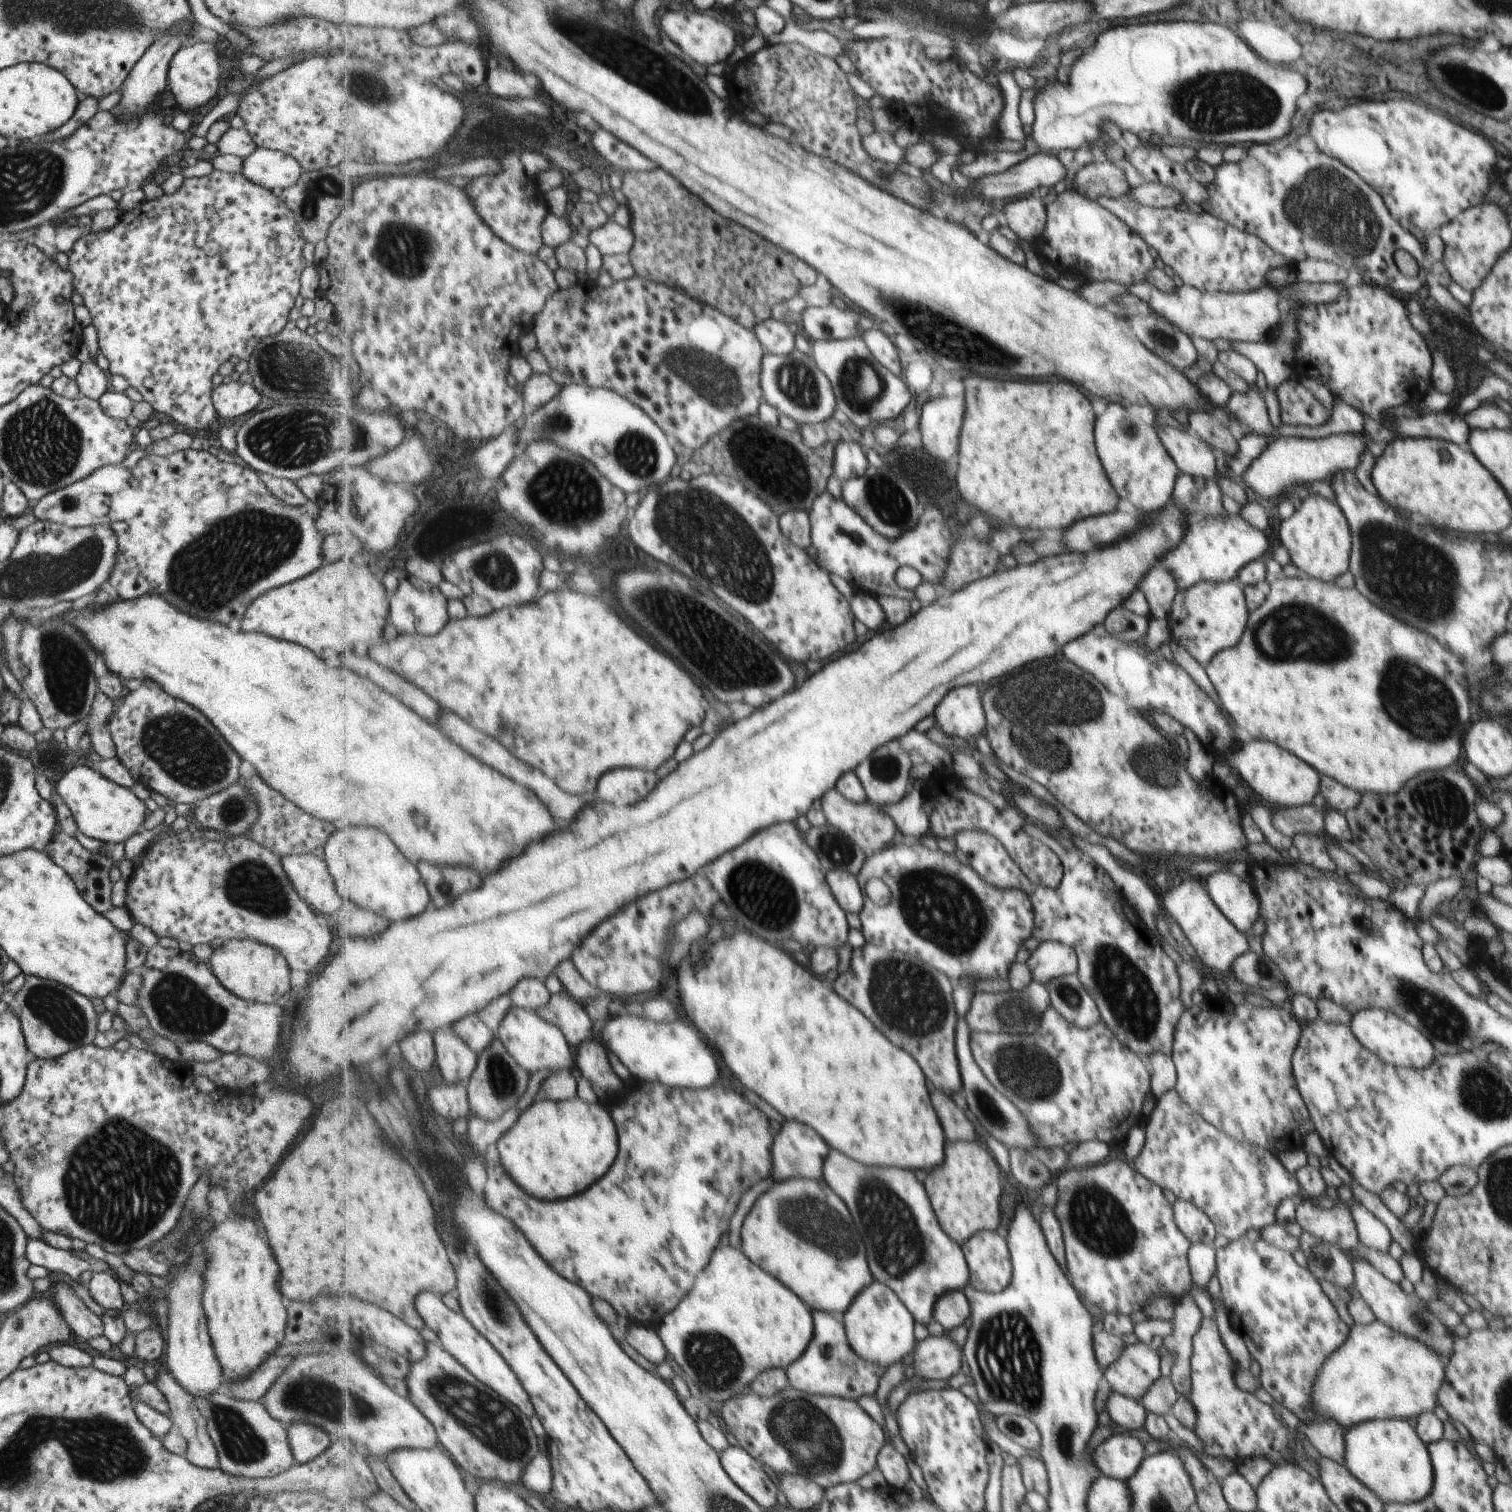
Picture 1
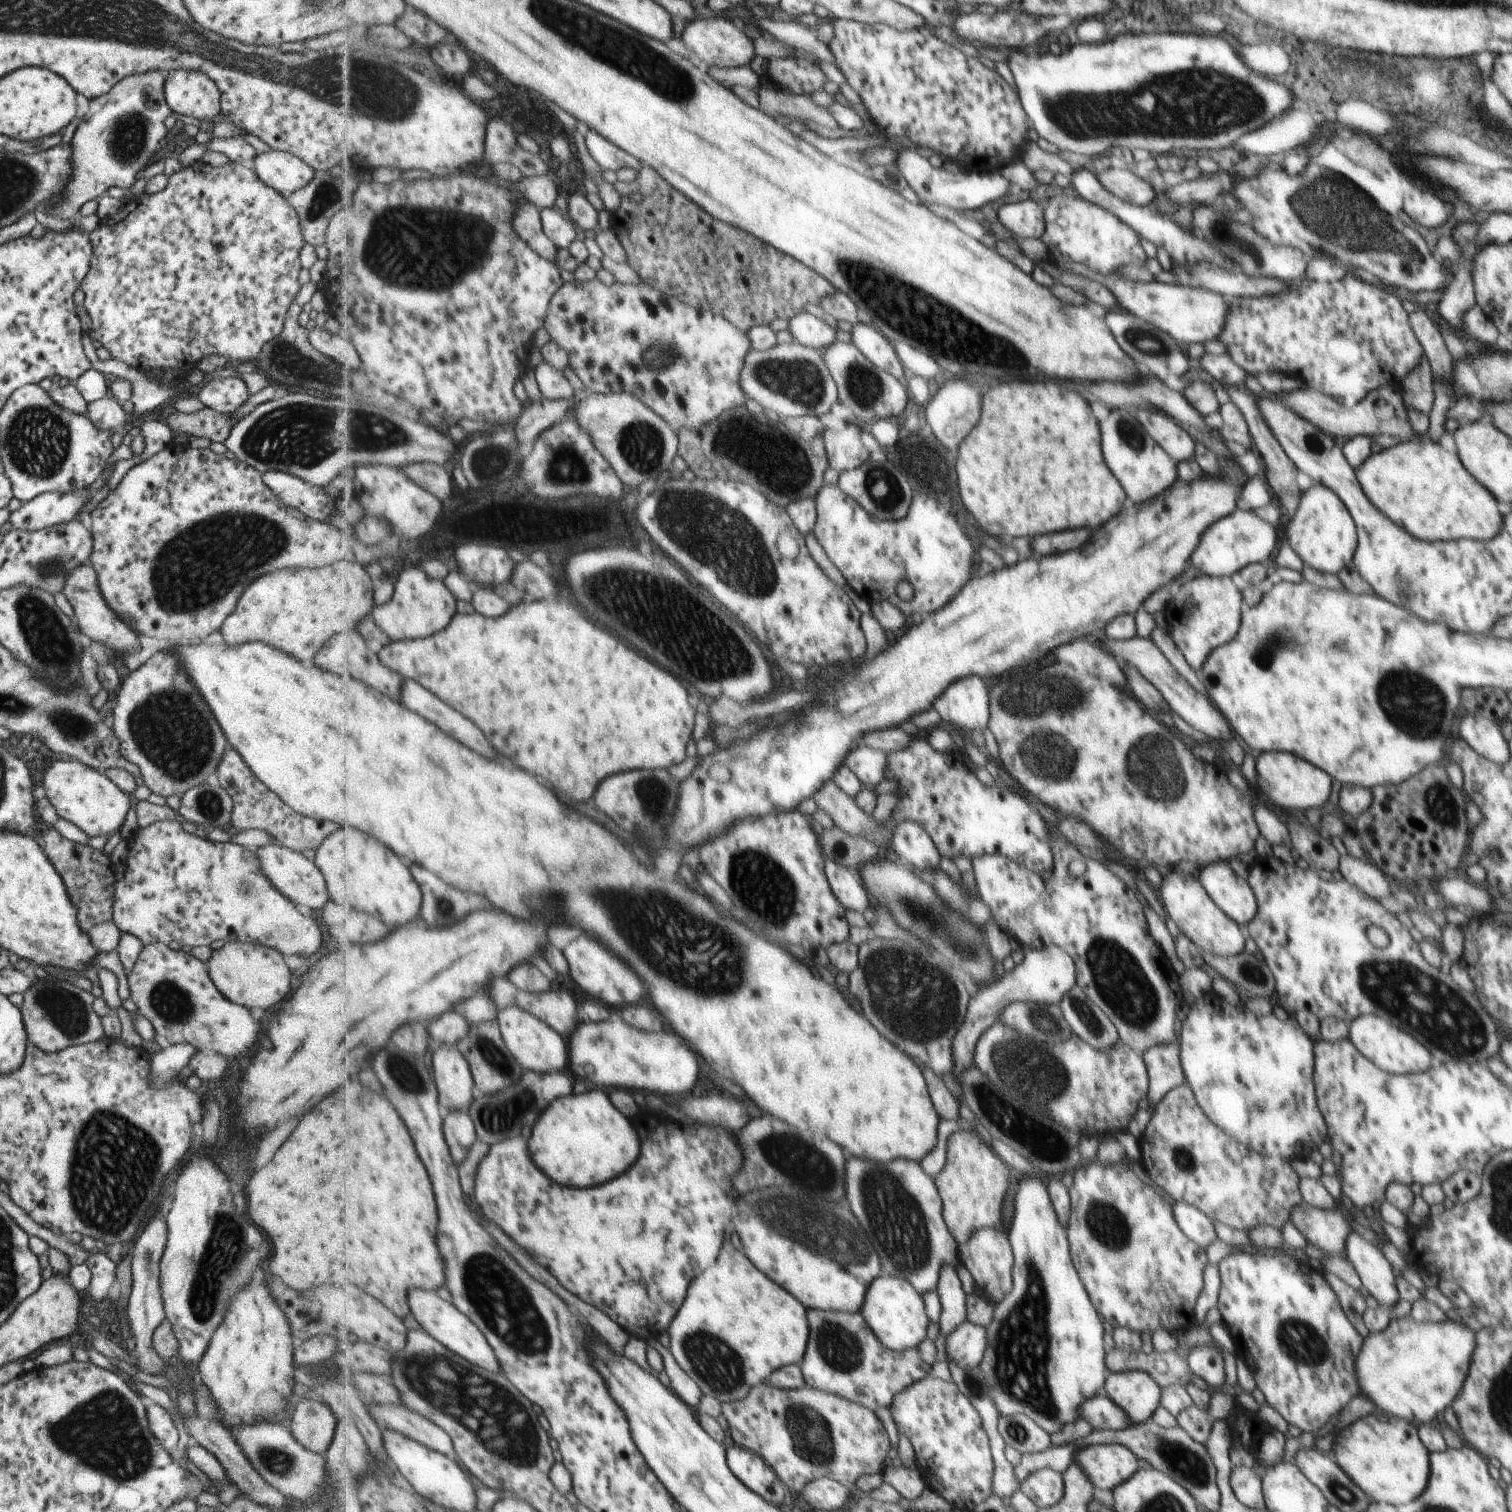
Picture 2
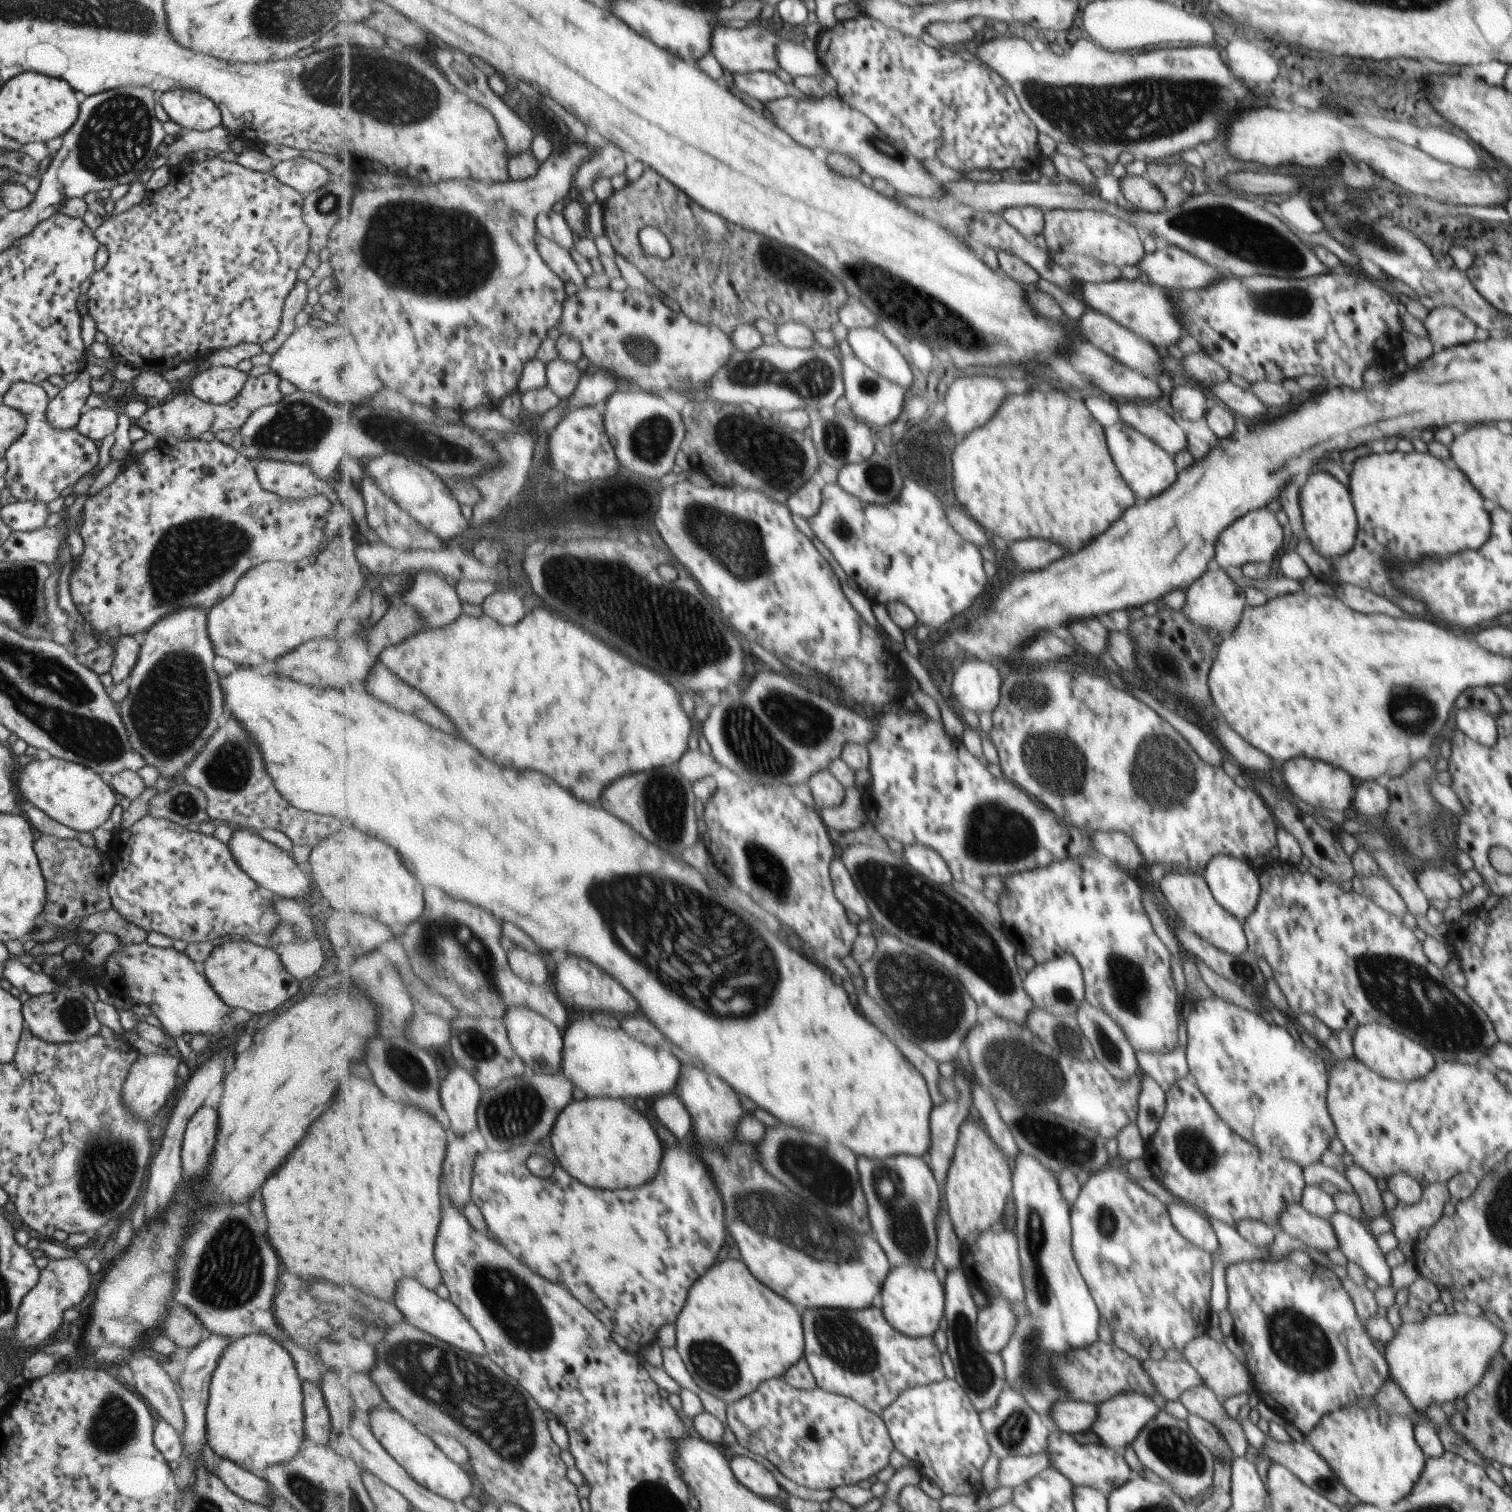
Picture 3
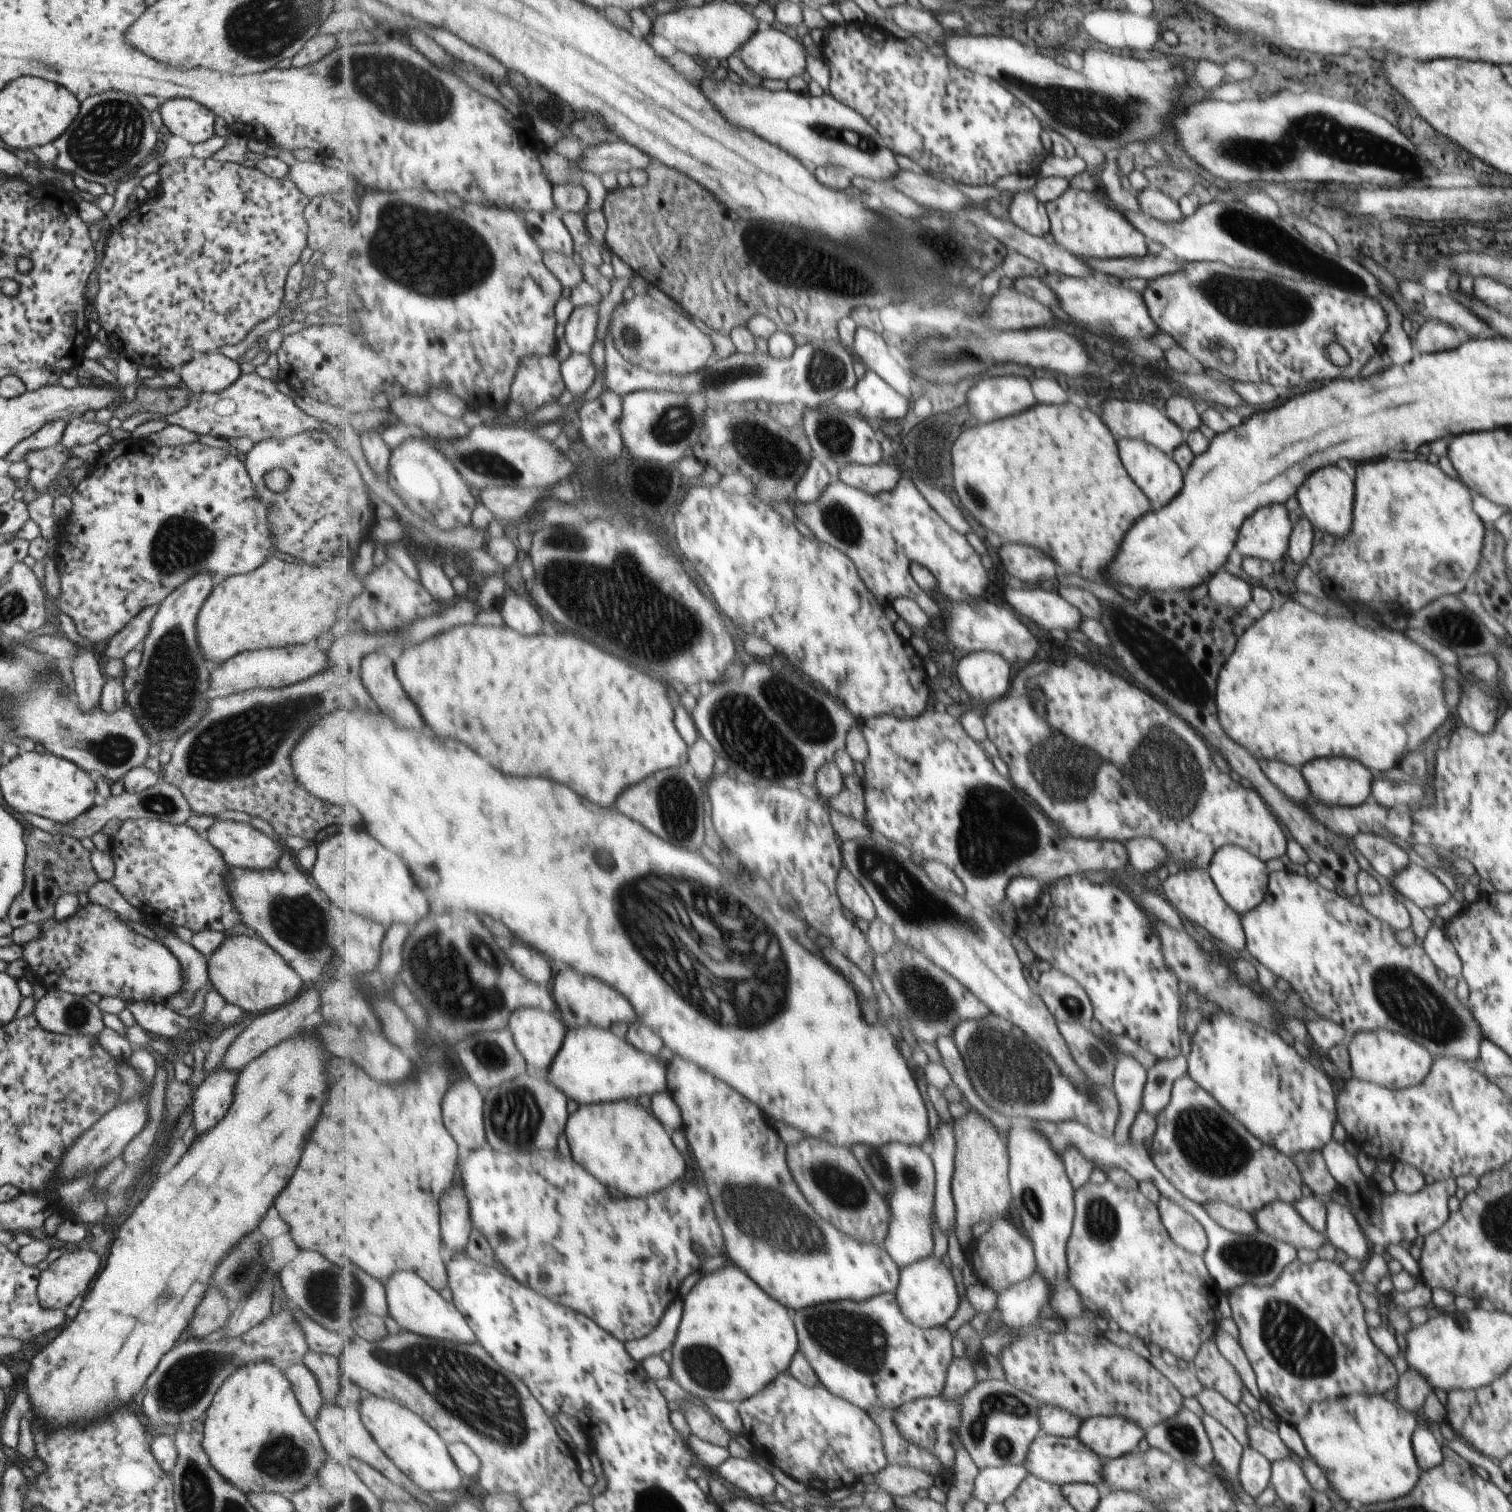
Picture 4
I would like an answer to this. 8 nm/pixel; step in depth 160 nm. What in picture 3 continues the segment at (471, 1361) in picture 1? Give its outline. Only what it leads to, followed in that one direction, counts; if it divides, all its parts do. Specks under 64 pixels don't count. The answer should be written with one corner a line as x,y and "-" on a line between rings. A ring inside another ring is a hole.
405,1277
398,1284
396,1290
395,1304
405,1315
407,1321
417,1328
432,1334
439,1340
448,1342
465,1352
473,1354
485,1354
486,1346
480,1332
469,1322
468,1317
450,1299
441,1298
436,1291
427,1288
413,1277

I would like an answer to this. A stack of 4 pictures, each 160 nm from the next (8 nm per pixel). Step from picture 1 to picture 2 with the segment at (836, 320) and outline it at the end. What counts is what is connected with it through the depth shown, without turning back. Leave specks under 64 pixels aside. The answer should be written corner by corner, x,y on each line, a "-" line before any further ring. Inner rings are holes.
809,312
790,320
788,331
793,340
814,349
826,350
835,342
835,330

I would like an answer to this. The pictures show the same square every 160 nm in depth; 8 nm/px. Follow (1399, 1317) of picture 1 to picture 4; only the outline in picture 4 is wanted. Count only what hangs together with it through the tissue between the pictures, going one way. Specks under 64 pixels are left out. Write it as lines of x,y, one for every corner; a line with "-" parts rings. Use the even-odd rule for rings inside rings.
1325,1199
1327,1224
1323,1235
1335,1246
1339,1256
1347,1256
1363,1263
1367,1258
1367,1240
1349,1209

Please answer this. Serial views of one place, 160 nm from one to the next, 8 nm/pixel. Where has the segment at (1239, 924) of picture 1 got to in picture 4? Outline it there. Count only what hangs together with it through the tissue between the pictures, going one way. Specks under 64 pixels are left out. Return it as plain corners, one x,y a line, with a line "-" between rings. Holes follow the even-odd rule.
1234,844
1220,847
1212,856
1207,870
1217,892
1235,912
1243,915
1264,900
1268,886
1265,863
1253,856
1247,849

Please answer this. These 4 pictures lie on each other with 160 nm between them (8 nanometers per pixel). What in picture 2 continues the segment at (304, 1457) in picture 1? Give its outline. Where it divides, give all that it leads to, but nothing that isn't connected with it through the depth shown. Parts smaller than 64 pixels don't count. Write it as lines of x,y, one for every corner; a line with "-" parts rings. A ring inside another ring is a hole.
301,1397
292,1411
288,1427
304,1449
323,1453
331,1442
337,1417
321,1400

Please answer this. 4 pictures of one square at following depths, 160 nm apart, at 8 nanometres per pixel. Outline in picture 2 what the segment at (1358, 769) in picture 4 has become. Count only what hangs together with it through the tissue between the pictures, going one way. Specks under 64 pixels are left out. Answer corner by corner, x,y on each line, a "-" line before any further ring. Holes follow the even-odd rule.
1261,753
1254,760
1257,782
1275,805
1287,810
1307,810
1327,804
1331,792
1331,777
1293,753

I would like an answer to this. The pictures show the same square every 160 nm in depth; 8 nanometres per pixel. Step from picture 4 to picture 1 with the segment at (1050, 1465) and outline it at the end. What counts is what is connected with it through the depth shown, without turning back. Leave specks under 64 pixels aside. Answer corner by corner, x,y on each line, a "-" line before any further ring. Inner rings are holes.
1122,1428
1120,1431
1112,1433
1107,1440
1103,1440
1093,1451
1093,1462
1100,1470
1100,1475
1117,1478
1117,1480
1127,1481
1127,1478
1132,1478
1133,1472
1139,1470
1141,1458
1143,1458
1143,1448
1141,1448
1137,1436
1133,1436
1131,1431

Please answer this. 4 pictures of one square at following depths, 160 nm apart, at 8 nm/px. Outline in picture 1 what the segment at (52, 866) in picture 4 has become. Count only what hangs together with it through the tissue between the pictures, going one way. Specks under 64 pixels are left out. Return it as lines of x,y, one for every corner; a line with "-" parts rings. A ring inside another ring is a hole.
60,831
59,834
55,834
53,840
47,846
47,856
50,860
59,866
62,870
65,870
65,874
71,878
79,896
97,912
103,916
107,911
111,910
113,904
111,904
110,890
112,884
109,881
108,873
113,867
111,860
101,855
89,852
77,842
73,836
68,836

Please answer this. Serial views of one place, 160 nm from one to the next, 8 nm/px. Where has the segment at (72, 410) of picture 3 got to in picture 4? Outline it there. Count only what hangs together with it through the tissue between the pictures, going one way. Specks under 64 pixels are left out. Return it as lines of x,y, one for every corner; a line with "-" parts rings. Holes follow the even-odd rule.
55,421
43,425
31,436
24,438
11,449
4,458
5,462
19,462
25,458
25,455
31,451
46,449
59,444
63,427
67,421

